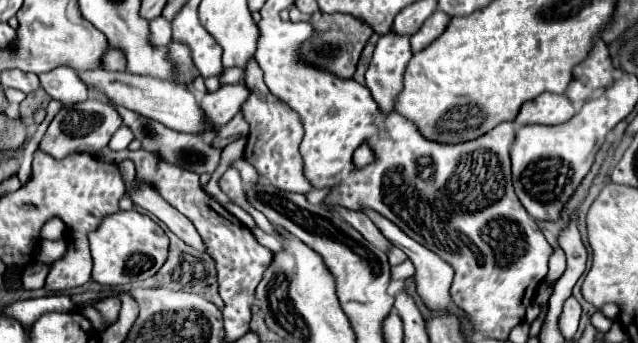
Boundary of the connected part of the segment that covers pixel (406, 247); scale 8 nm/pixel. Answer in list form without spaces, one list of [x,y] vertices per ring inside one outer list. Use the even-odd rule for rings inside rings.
[[[365,210],[365,214],[367,214],[371,220],[375,220],[375,224],[377,224],[379,230],[385,234],[385,238],[391,240],[393,246],[401,248],[401,250],[411,258],[411,262],[415,264],[415,270],[417,270],[417,272],[415,272],[415,284],[417,284],[417,294],[421,296],[423,304],[425,304],[431,312],[435,312],[435,314],[445,314],[445,312],[449,312],[449,306],[451,306],[449,288],[451,288],[451,284],[453,284],[453,274],[455,274],[453,268],[451,268],[447,262],[443,262],[437,254],[433,254],[431,250],[423,248],[421,244],[417,244],[415,240],[411,240],[407,234],[403,234],[399,228],[395,228],[393,222],[387,222],[387,218],[383,218],[381,214],[373,214],[373,210]]]

